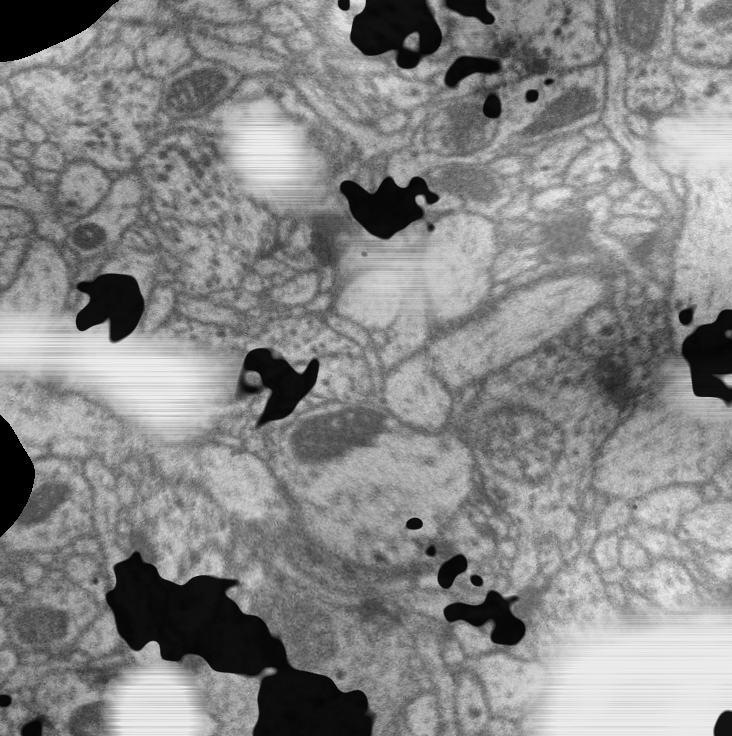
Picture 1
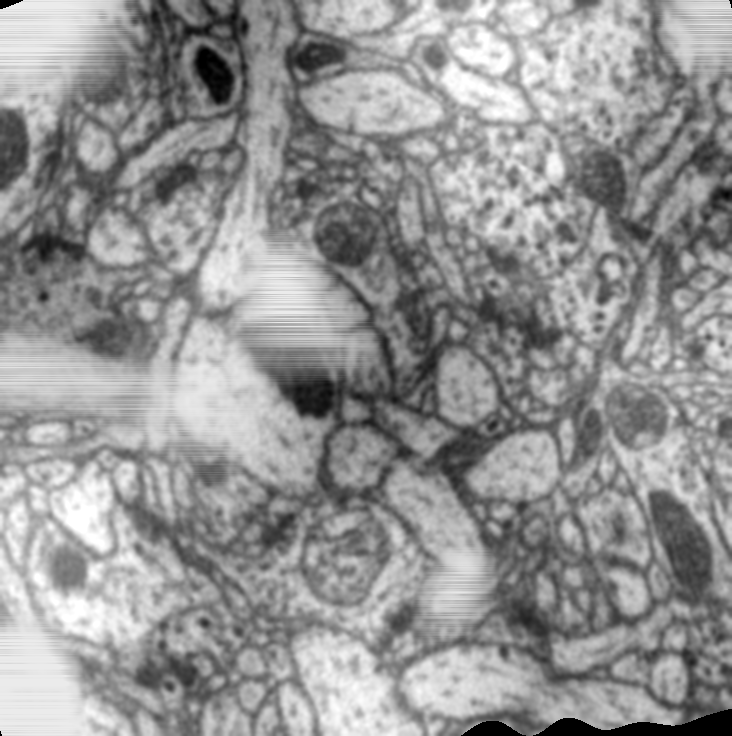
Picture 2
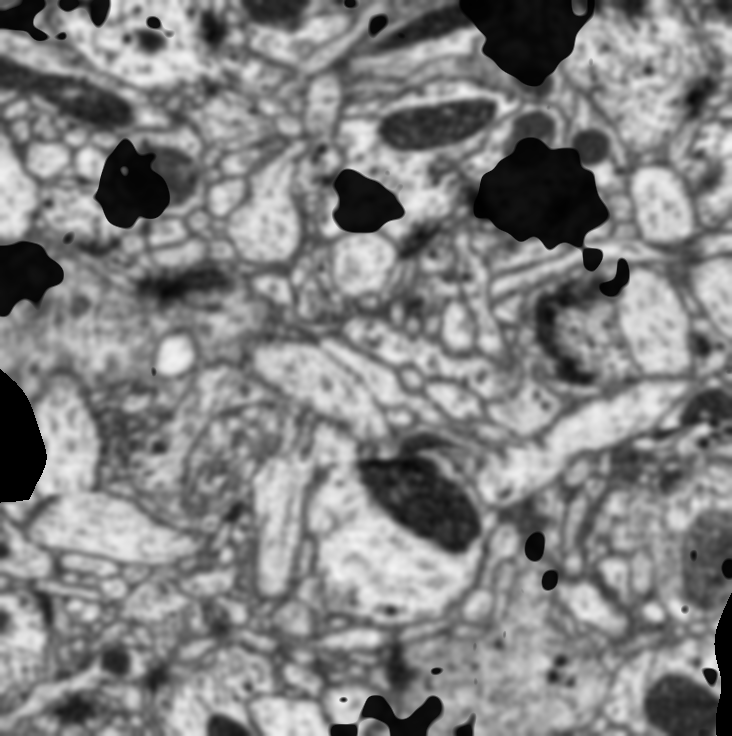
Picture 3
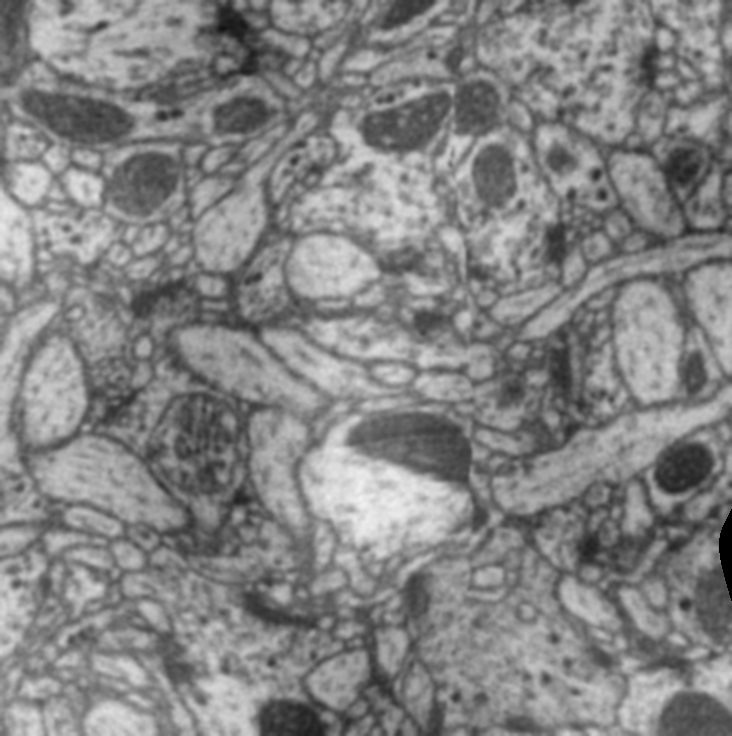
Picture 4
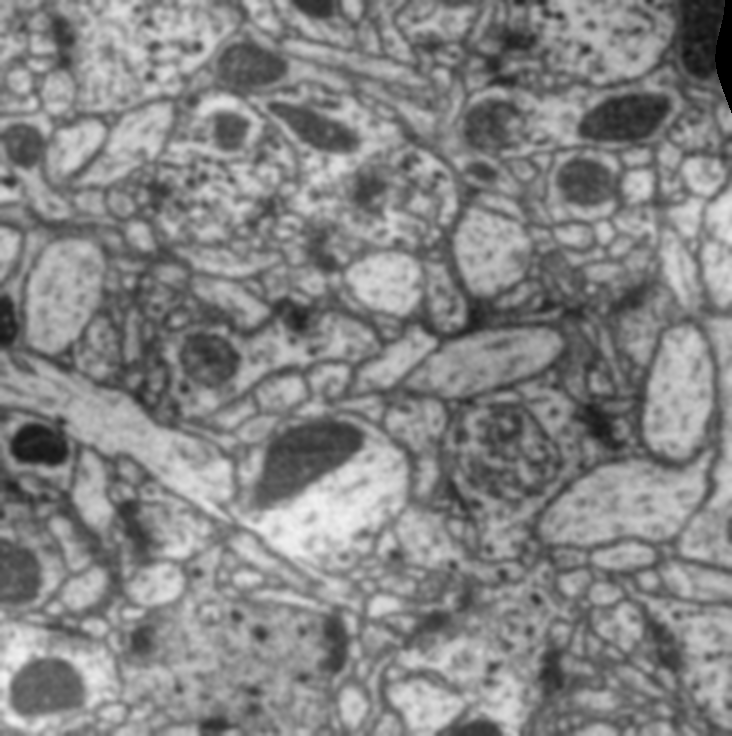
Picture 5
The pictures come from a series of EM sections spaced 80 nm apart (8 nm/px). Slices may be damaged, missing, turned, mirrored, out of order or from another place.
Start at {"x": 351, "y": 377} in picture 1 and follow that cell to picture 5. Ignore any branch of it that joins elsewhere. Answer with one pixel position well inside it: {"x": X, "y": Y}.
{"x": 328, "y": 381}

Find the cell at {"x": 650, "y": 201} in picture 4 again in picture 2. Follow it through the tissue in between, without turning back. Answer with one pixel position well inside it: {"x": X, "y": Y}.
{"x": 477, "y": 47}

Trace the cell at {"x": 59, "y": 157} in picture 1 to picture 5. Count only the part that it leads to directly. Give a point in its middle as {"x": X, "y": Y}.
{"x": 58, "y": 93}

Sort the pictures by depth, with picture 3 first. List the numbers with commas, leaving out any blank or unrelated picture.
3, 4, 5, 2, 1

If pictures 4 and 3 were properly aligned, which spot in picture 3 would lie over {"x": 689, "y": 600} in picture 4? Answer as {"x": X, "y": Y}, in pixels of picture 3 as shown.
{"x": 673, "y": 562}

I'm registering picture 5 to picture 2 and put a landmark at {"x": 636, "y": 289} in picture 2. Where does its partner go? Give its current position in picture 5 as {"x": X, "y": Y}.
{"x": 340, "y": 87}

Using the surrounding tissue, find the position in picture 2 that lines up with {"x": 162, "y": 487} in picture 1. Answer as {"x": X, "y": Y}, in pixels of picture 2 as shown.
{"x": 225, "y": 193}

